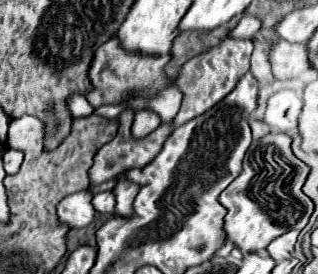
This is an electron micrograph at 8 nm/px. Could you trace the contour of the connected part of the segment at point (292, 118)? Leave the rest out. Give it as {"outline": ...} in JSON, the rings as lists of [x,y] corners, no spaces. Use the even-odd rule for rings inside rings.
{"outline":[[[282,90],[282,92],[276,92],[274,96],[270,96],[264,122],[272,130],[290,132],[290,130],[298,128],[300,110],[302,110],[302,96],[292,90]]]}

